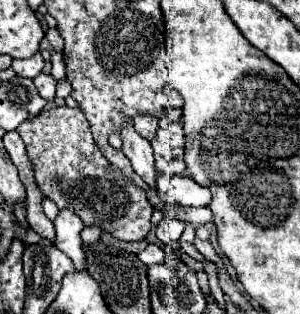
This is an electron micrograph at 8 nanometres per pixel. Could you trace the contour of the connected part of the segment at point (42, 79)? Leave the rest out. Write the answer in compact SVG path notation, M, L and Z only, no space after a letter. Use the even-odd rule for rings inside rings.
M40 74L34 78L34 86L38 88L38 94L48 102L56 96L56 80L50 74Z

